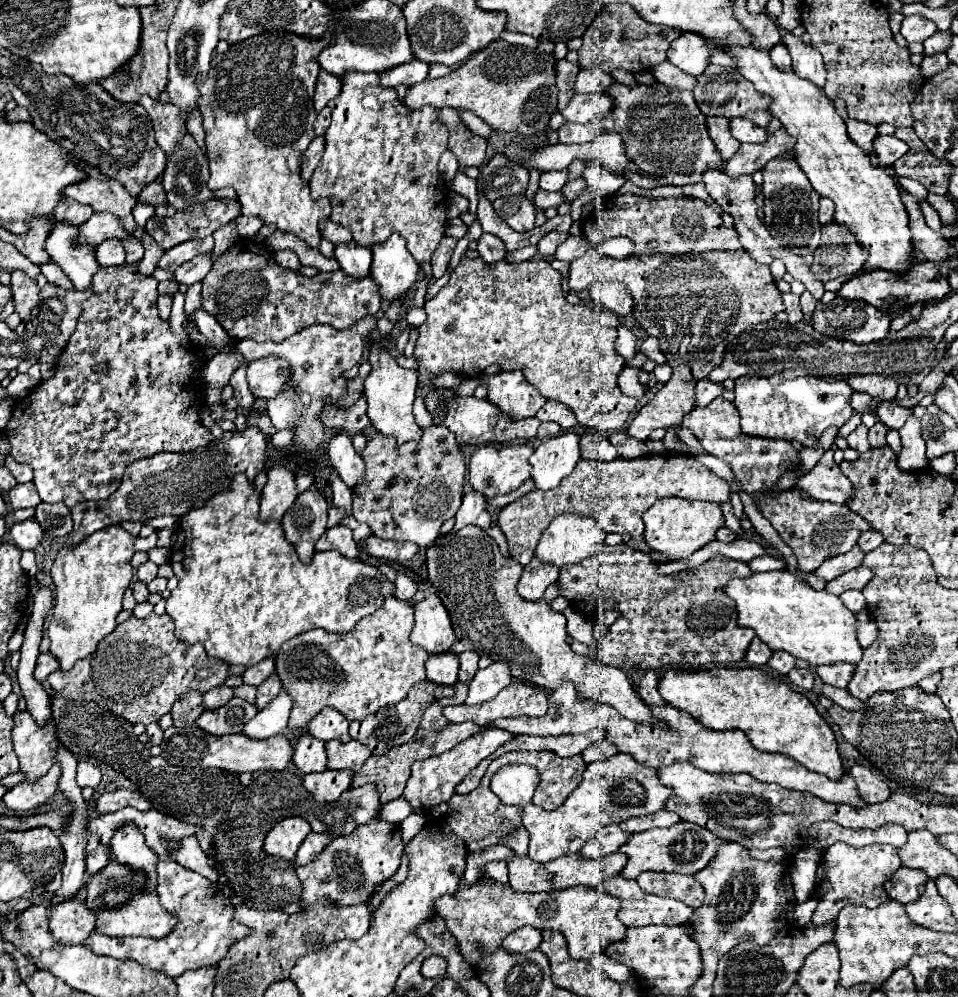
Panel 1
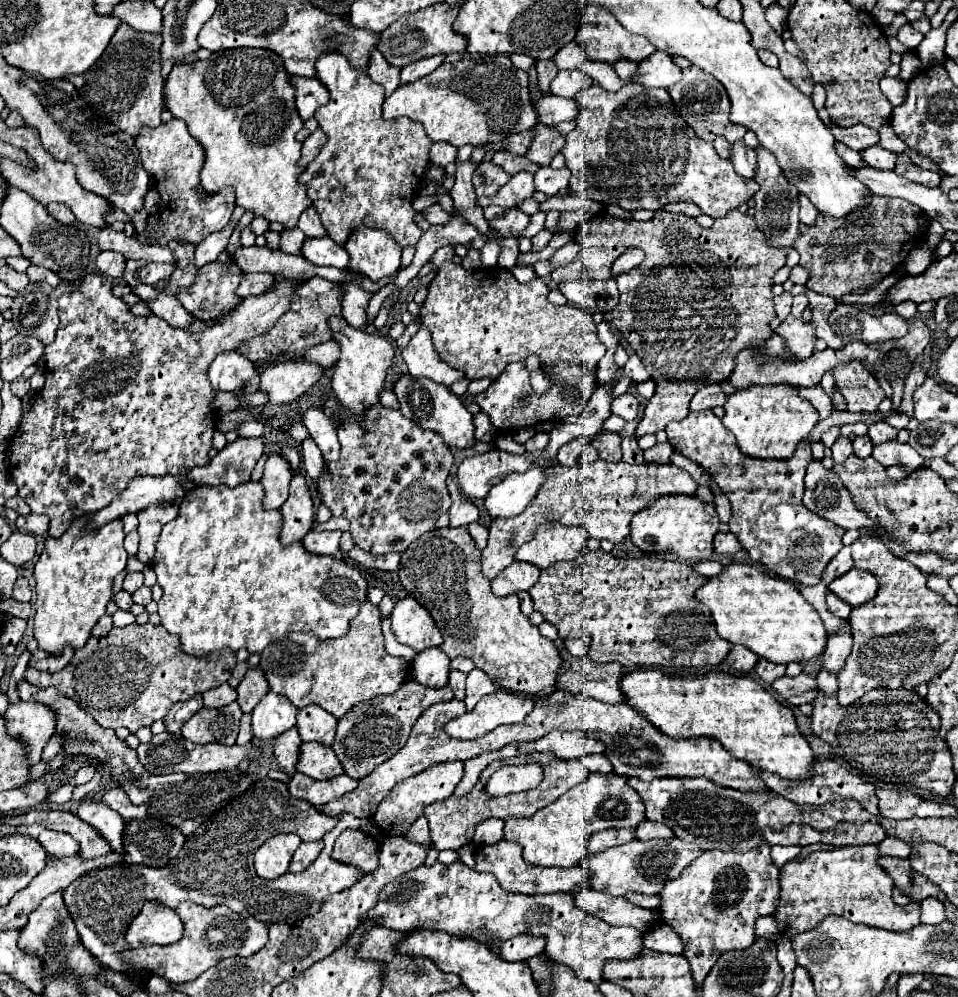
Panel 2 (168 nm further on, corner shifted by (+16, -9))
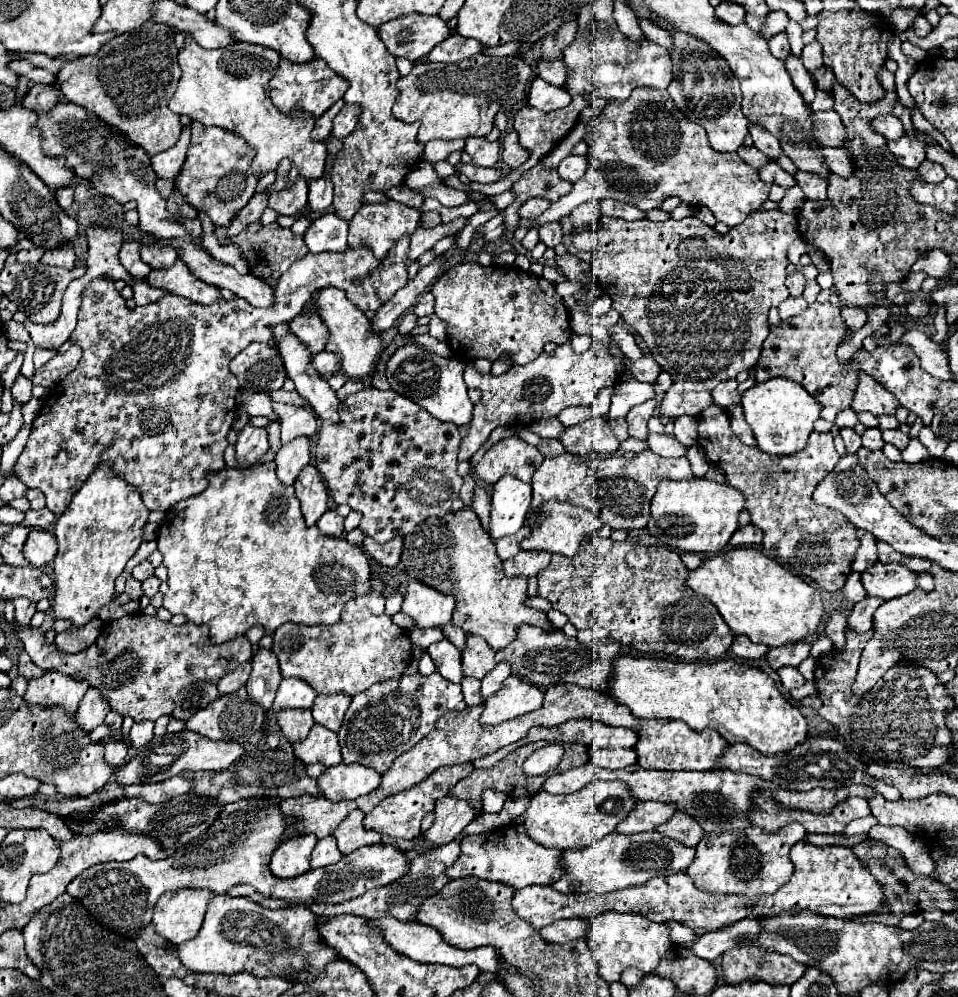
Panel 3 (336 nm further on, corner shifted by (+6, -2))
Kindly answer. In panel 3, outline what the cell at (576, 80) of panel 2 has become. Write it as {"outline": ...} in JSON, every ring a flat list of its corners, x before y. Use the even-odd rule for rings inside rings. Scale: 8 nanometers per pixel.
{"outline":[[540,58,540,60,536,62,536,74,538,74,540,78,544,78,544,80,546,80,548,84,552,84,552,86,564,86,566,76,568,76,564,62,558,60,558,58,552,58,552,60]]}

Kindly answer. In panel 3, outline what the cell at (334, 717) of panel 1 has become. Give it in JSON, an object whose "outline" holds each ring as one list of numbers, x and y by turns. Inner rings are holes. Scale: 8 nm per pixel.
{"outline":[[320,694,316,696,314,704,312,704,312,716,318,724,326,726,332,732,338,732,344,712,350,704,350,696,348,694]]}

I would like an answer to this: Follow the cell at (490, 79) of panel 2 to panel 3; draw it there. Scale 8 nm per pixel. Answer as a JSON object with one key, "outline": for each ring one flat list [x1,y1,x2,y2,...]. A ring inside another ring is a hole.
{"outline":[[478,54,454,64,418,62,408,76,400,76,396,88,400,96,392,108,394,118,402,122,420,122,418,140,428,142,434,138,454,140,468,136,486,136,494,126,494,118,500,110,506,114,528,104,528,88,534,78,534,70,514,56,486,56]]}

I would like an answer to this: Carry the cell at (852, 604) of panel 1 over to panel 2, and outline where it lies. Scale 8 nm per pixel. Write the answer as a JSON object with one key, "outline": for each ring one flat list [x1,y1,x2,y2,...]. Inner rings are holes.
{"outline":[[828,593,828,597,826,597,826,605,828,605,828,609,830,609,832,615,842,617,842,619,848,619,850,609,852,609,848,603,844,603,842,599,838,599,838,597,832,595,832,593]]}

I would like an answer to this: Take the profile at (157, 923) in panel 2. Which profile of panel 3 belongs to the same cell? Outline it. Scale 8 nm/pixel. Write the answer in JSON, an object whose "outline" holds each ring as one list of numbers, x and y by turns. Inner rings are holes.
{"outline":[[174,890,160,896,154,908,154,926,160,936,172,944,194,938,204,922,206,906,214,896,210,890]]}

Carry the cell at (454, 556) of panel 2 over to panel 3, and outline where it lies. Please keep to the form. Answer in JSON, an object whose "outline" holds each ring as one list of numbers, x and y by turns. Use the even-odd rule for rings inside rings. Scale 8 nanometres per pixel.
{"outline":[[470,508,448,512,444,518,428,518,418,524,412,534,406,534,400,560,412,578,444,594,454,594,456,608,452,622,466,634,482,636,494,650,508,646,516,638,520,624,552,630,542,610,524,606,526,578,508,578,504,574,502,560,496,554,492,538]]}

